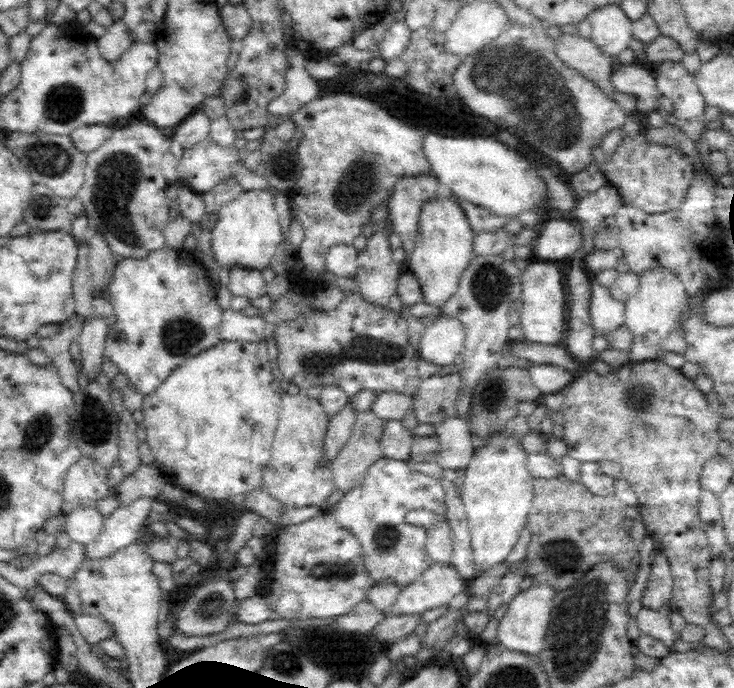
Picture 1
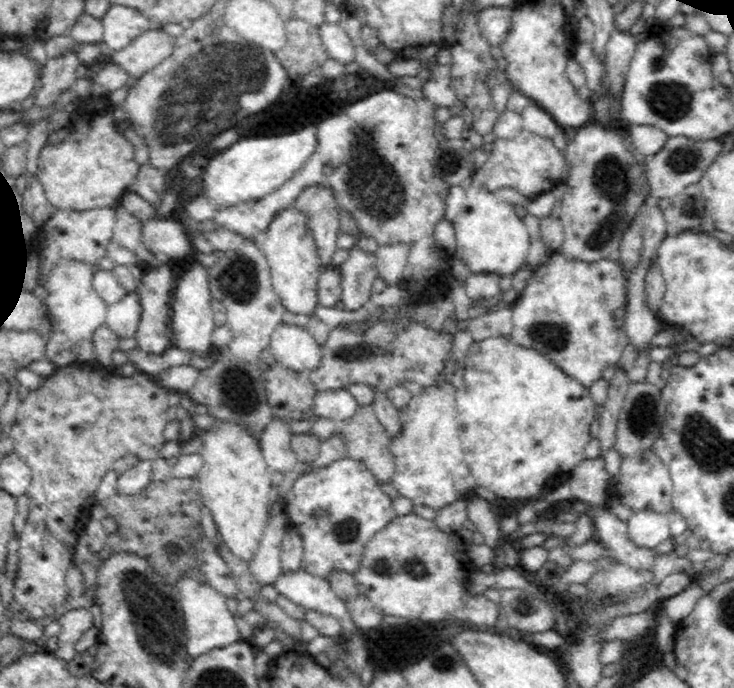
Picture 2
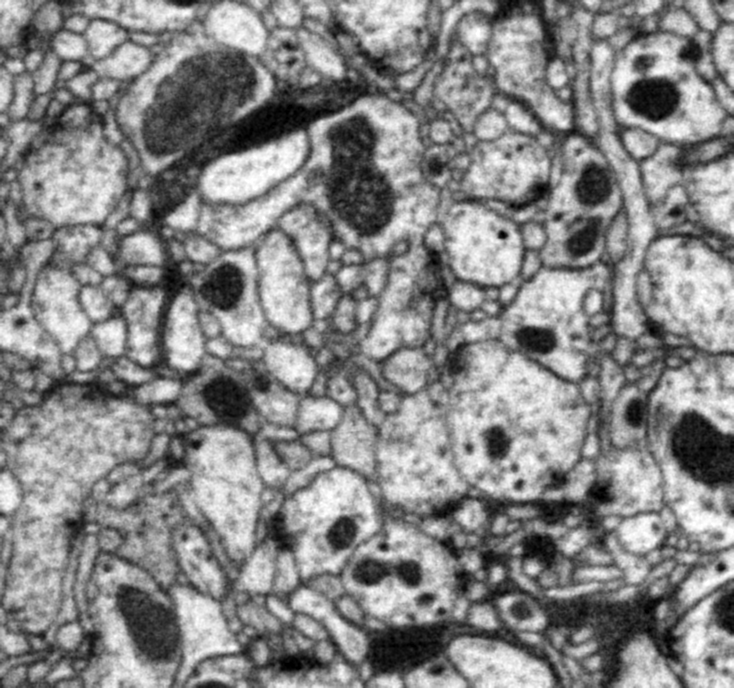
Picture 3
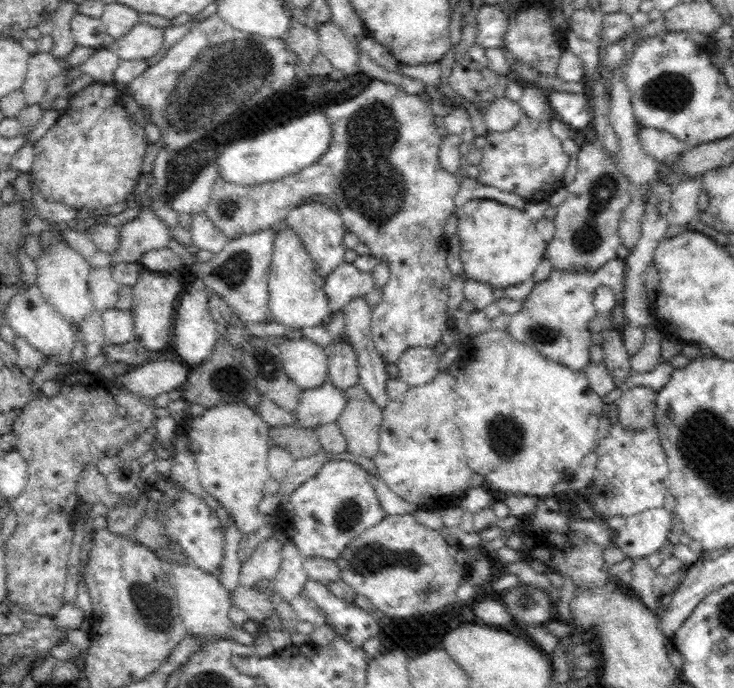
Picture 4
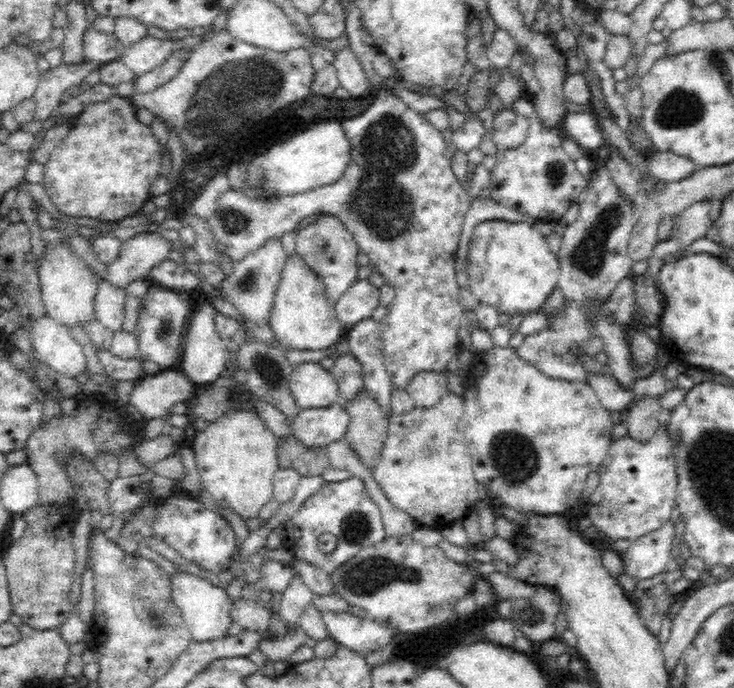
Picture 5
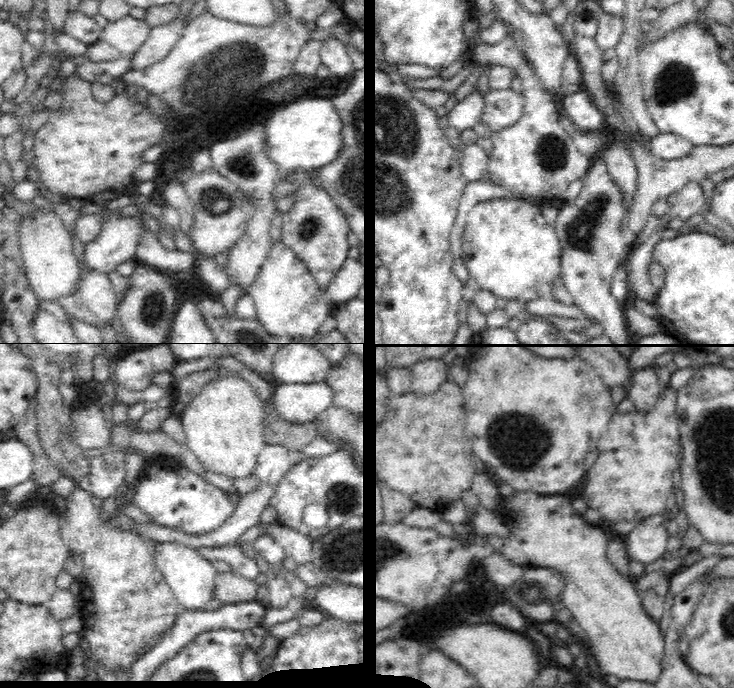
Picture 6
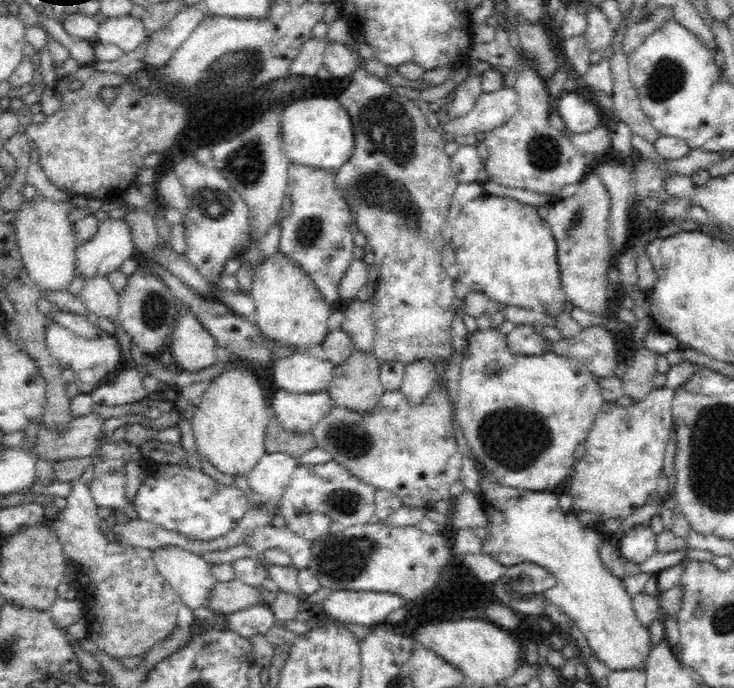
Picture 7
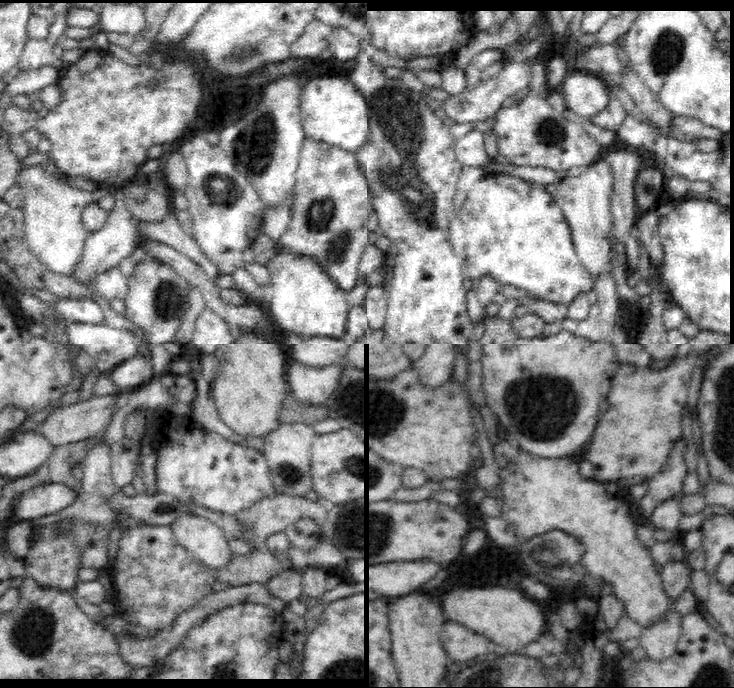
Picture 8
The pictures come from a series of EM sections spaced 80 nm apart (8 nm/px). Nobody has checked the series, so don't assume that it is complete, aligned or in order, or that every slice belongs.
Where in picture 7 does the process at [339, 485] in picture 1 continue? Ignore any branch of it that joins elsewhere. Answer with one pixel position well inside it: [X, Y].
[356, 384]

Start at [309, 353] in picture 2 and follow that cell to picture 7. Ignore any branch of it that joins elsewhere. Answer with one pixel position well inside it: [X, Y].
[294, 374]

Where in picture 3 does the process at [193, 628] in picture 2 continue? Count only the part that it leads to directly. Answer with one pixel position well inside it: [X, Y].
[201, 621]

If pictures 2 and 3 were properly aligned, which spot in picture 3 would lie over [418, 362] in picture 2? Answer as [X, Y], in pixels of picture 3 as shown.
[408, 370]

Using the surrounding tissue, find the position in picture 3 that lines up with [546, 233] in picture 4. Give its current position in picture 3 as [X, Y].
[533, 238]

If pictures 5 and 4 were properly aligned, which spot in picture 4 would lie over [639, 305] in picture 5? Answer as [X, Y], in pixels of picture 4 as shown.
[630, 284]

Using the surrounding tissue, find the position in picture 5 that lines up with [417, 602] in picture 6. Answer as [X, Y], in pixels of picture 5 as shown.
[415, 619]

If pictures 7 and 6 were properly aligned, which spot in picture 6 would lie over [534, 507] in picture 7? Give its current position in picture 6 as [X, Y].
[542, 509]

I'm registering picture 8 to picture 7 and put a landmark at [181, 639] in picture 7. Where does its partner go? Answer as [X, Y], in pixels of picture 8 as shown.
[208, 614]

